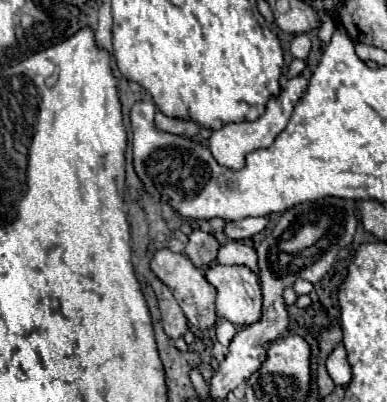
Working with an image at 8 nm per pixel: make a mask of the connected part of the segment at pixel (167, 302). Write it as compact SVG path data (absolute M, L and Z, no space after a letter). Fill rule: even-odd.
M155 278L151 282L153 290L155 290L155 296L157 296L157 302L159 302L159 310L161 310L161 320L163 320L163 328L165 328L165 334L169 338L179 338L179 336L185 336L185 332L189 330L187 326L187 318L183 314L183 310L179 308L177 300L173 298L171 290L159 280Z

